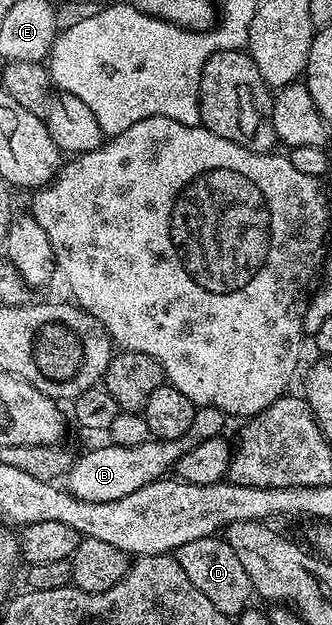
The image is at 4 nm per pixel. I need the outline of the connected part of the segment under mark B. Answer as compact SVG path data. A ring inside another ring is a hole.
M198 406L194 409L191 425L183 436L172 439L149 439L146 444L130 448L122 445L104 444L98 450L89 450L81 459L74 461L64 475L63 482L69 493L79 500L87 500L91 504L106 503L129 496L131 492L158 478L164 477L177 465L177 461L195 448L203 440L209 440L222 435L225 430L227 416L214 406ZM169 469L169 470L168 470Z

